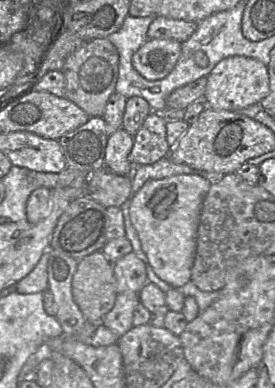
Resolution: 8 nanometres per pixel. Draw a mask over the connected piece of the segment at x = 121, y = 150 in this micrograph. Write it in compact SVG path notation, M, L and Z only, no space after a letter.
M122 128L110 133L105 150L105 167L120 176L132 176L134 165L129 161L129 154L134 138Z

